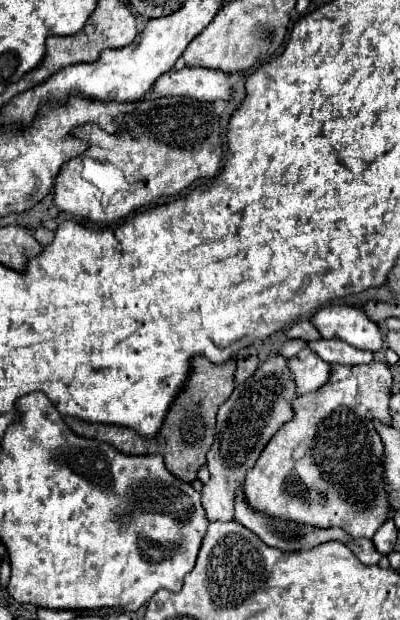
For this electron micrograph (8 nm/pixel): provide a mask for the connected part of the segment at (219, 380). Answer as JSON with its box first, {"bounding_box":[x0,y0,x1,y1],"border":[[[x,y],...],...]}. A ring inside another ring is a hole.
{"bounding_box":[64,356,236,482],"border":[[[204,356],[194,358],[192,376],[180,396],[174,400],[160,432],[154,438],[140,438],[138,432],[130,432],[130,428],[112,426],[112,424],[82,424],[82,420],[64,420],[68,428],[82,438],[92,438],[106,442],[114,450],[120,450],[130,456],[150,456],[162,454],[166,468],[182,482],[194,482],[198,470],[206,464],[208,448],[214,444],[214,424],[216,414],[222,402],[226,402],[234,390],[234,370],[236,362],[228,360],[226,364],[212,364]]]}

